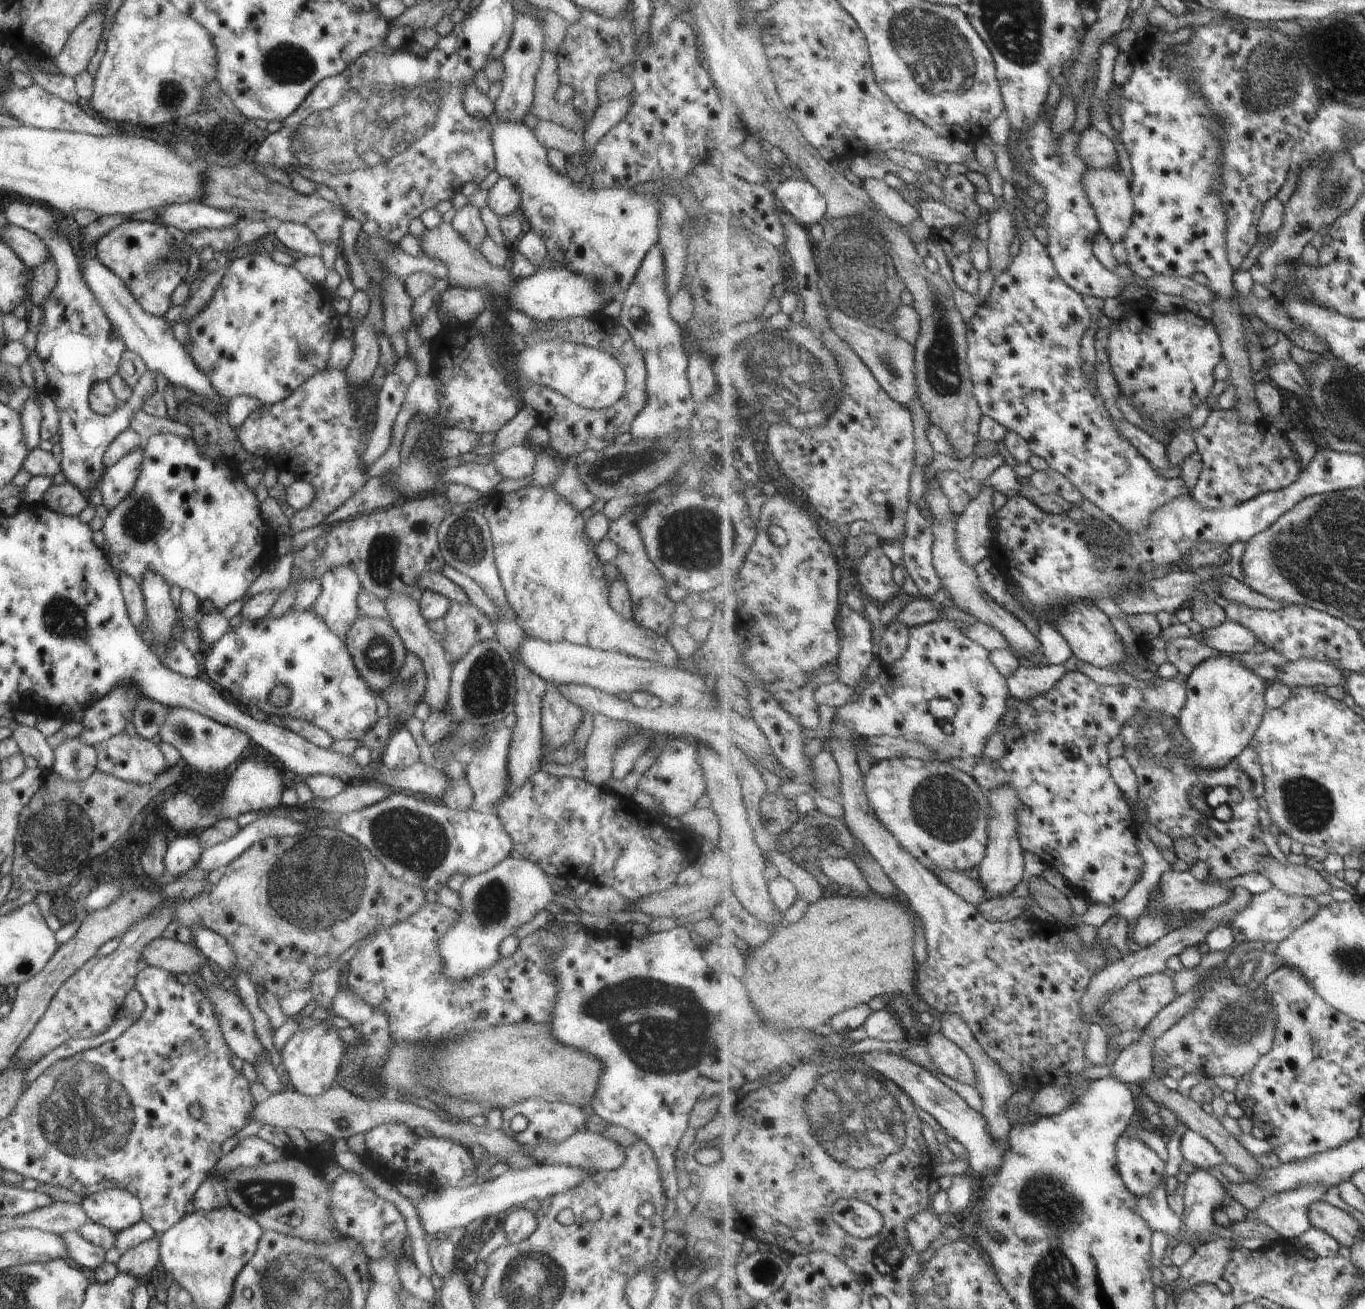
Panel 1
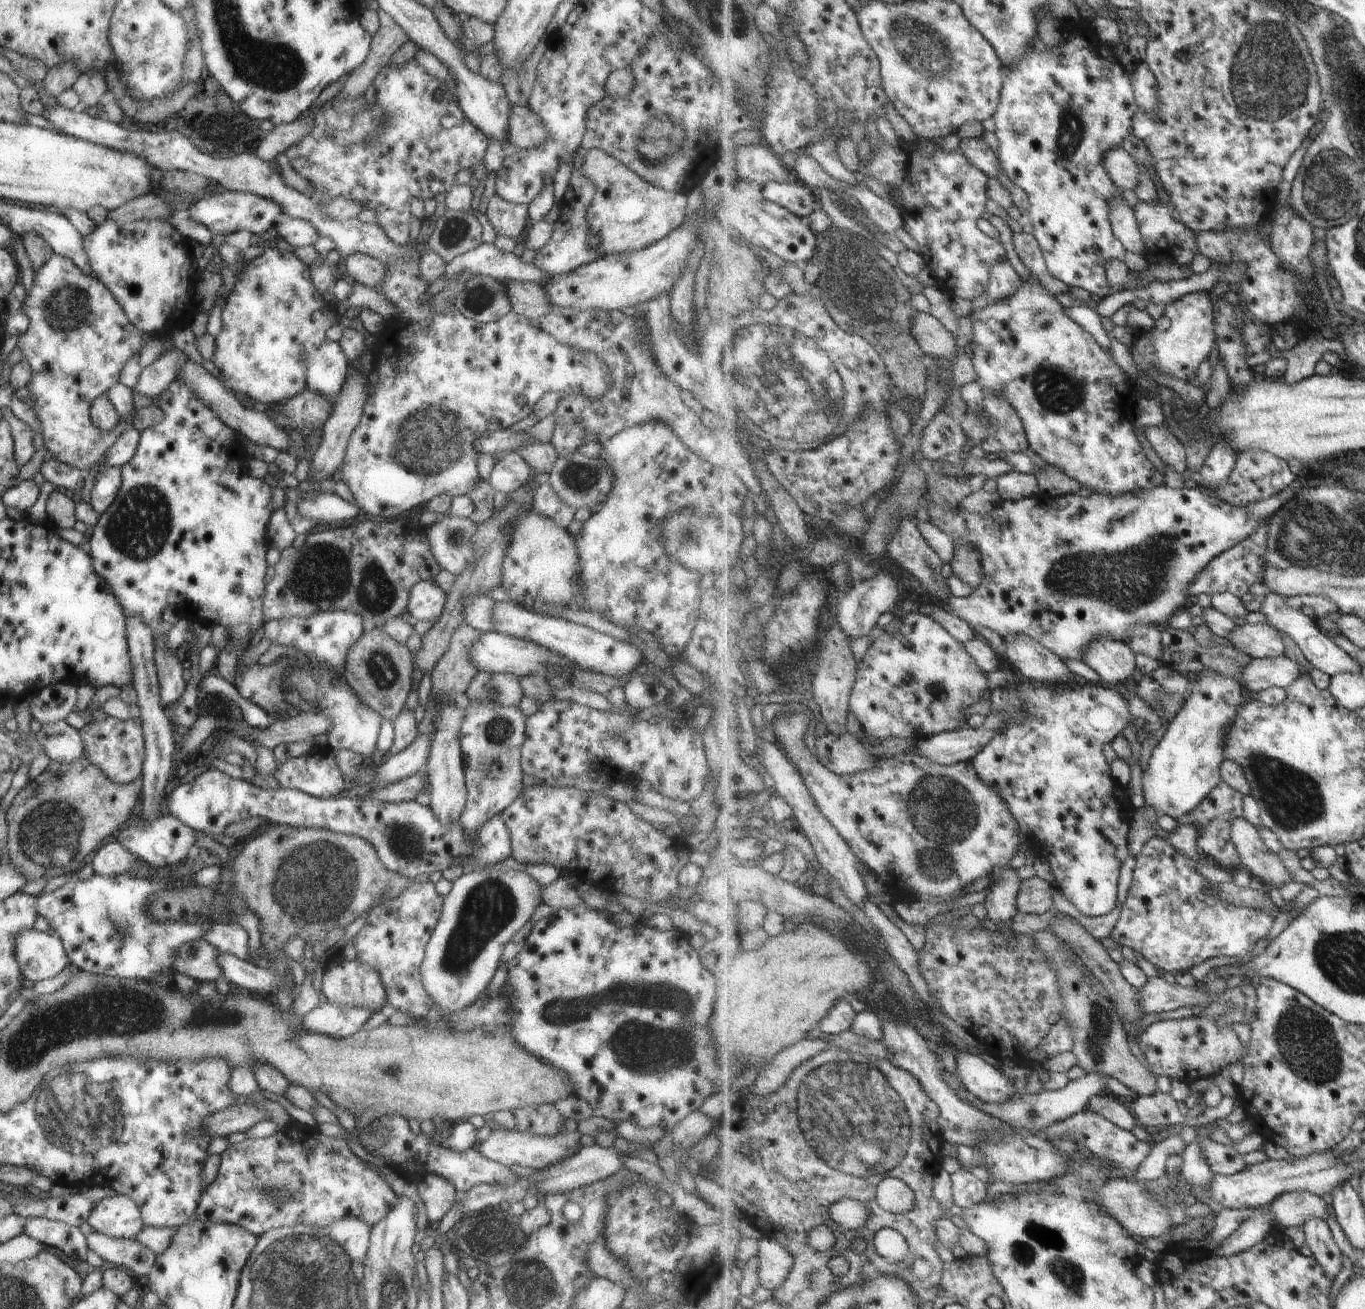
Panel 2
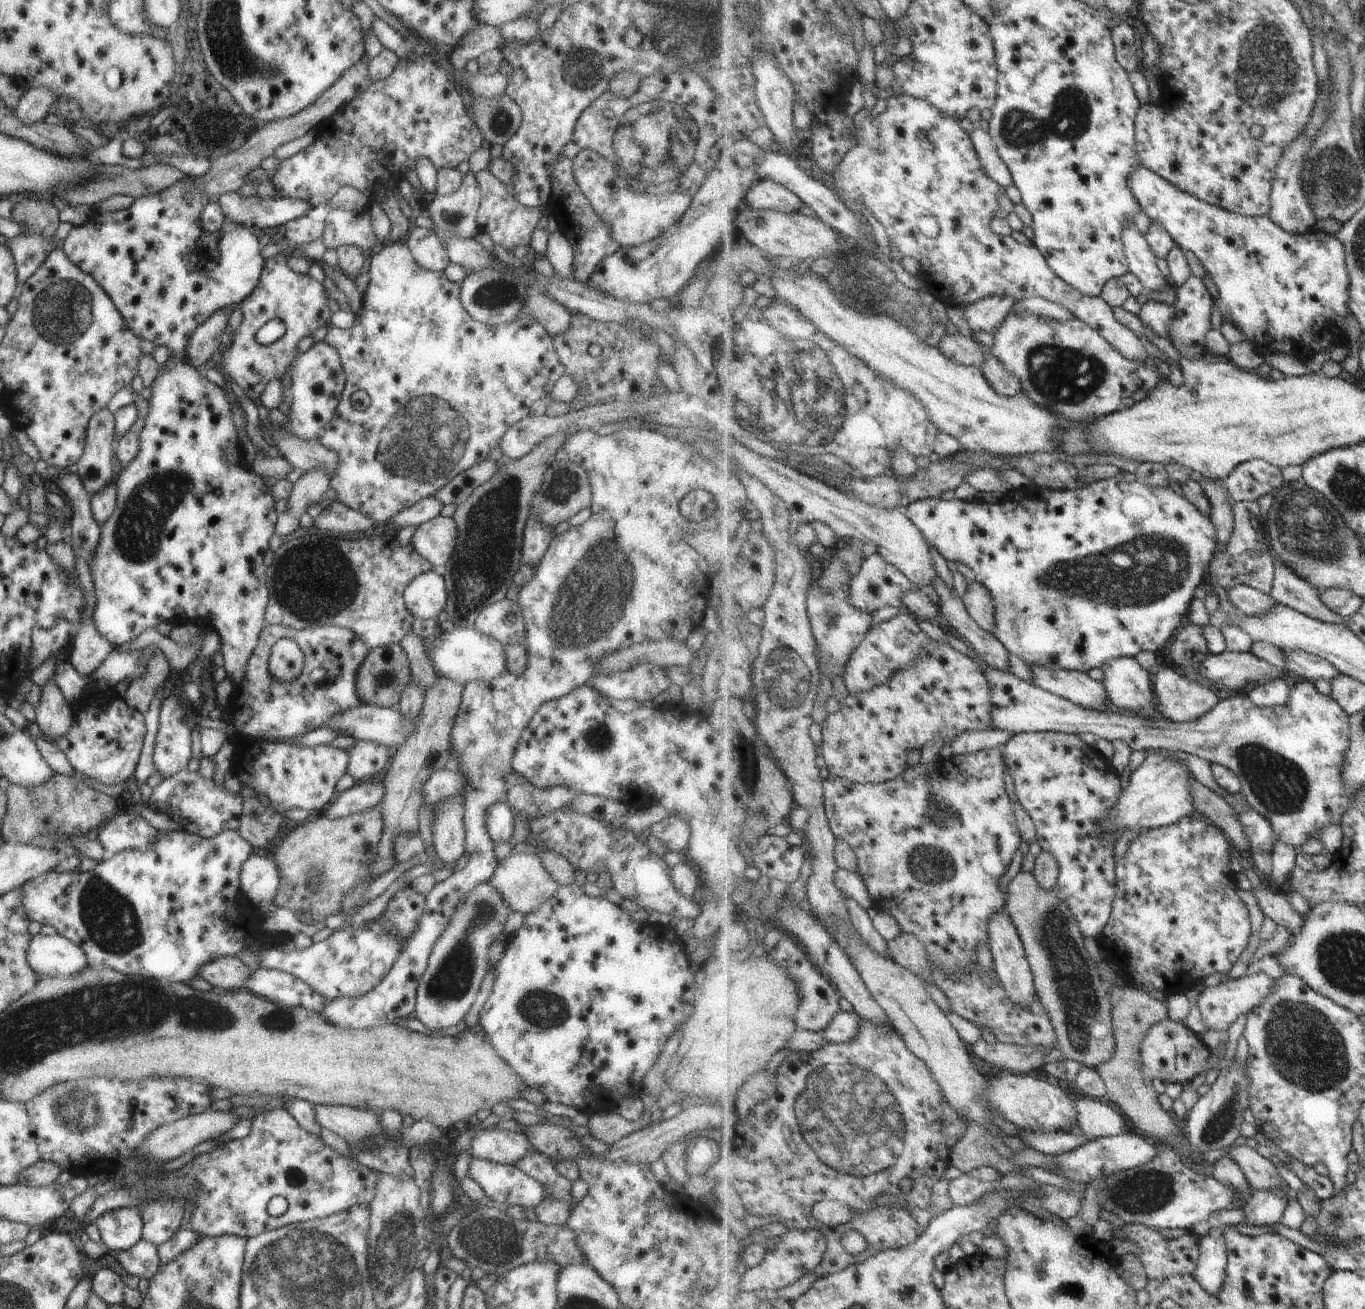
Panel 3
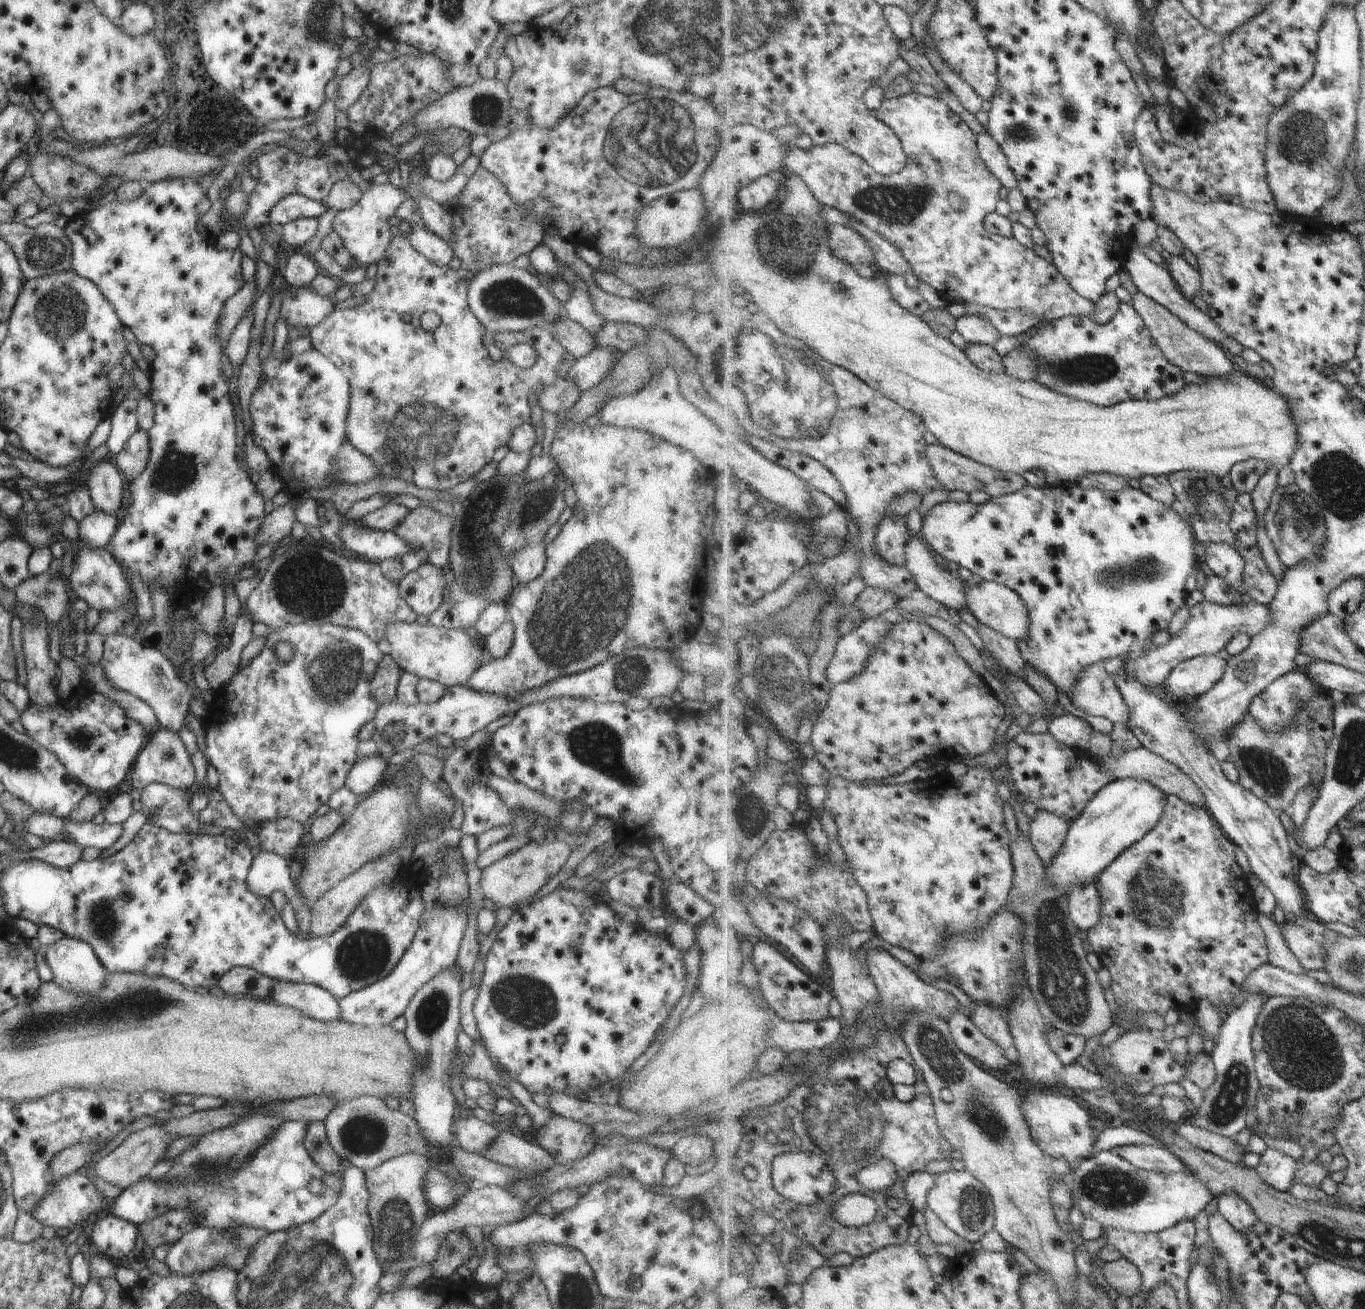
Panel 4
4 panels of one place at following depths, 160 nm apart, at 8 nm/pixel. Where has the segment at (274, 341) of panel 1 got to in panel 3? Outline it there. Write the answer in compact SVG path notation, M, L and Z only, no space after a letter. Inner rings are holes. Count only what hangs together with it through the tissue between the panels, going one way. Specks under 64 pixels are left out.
M284 249L282 253L275 254L273 258L267 258L263 262L263 269L261 275L258 277L257 285L251 290L251 293L242 299L242 301L234 306L236 313L235 321L231 325L230 332L233 334L231 342L225 347L222 346L220 364L223 366L224 373L229 376L229 380L237 383L243 390L247 398L255 400L259 397L269 380L272 378L281 378L285 374L289 375L291 366L295 362L295 344L303 337L311 335L319 326L327 324L332 313L327 306L328 297L325 295L324 288L321 283L316 282L313 278L307 275L296 274L285 264L286 256L292 254L288 249ZM272 319L280 320L285 325L285 334L271 344L257 344L255 342L254 334L266 322Z

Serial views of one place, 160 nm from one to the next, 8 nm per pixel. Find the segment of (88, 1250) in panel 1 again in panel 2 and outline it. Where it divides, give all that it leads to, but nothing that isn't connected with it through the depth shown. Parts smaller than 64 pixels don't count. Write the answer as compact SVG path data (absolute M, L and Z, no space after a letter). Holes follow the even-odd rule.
M23 1217L21 1234L37 1240L44 1246L62 1250L65 1256L75 1261L85 1261L86 1238L79 1227L67 1226L61 1222L44 1217Z

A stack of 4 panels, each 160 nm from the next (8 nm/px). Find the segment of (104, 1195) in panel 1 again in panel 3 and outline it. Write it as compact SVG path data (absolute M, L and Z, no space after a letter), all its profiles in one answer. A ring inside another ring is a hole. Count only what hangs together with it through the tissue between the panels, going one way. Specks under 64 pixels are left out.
M109 1210L97 1216L94 1223L99 1230L99 1244L110 1254L127 1250L141 1239L142 1219L138 1210Z

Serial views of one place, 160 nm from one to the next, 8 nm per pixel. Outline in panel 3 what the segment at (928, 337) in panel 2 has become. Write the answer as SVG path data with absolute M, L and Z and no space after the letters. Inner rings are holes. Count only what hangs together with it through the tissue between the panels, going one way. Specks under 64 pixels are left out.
M949 334L937 345L944 355L951 356L964 366L981 368L989 358L989 352L979 347L977 339L961 334Z

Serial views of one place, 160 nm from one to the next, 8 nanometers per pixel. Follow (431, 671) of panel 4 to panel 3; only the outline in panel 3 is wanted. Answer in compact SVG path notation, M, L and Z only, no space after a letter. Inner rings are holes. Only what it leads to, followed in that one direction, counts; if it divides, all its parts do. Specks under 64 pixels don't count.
M454 627L451 632L443 630L437 636L429 638L429 642L431 646L429 648L423 646L423 650L436 676L443 676L443 678L465 685L475 680L490 680L495 678L499 672L506 670L503 645L481 634L475 628Z

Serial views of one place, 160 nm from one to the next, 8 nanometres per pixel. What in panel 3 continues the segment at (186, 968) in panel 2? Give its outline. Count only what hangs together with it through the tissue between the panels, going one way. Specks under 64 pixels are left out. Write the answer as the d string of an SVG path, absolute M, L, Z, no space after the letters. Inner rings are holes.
M235 956L215 958L213 962L207 962L205 968L201 968L201 977L211 987L221 990L239 990L243 987L245 978L251 974L251 970Z

